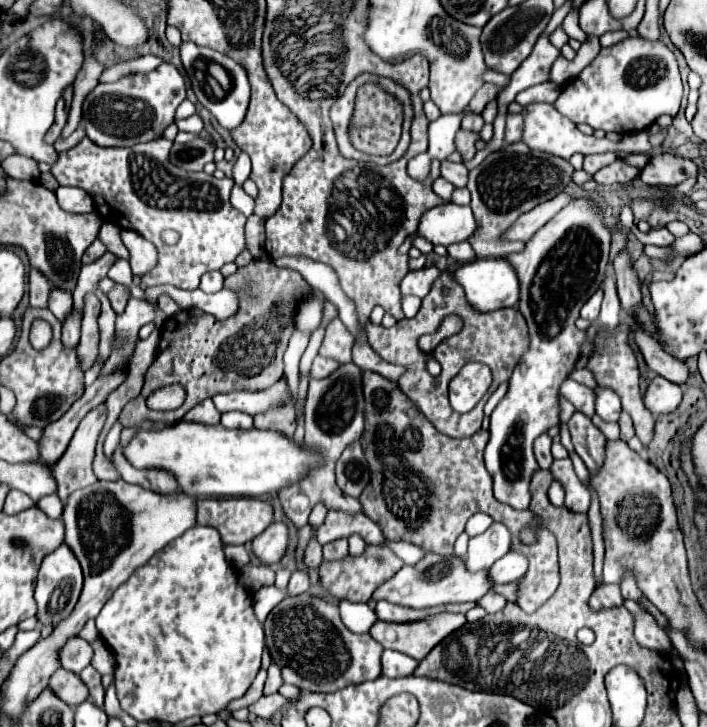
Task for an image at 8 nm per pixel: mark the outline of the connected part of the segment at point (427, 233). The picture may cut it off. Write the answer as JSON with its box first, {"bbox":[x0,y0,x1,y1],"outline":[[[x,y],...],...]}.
{"bbox":[418,203,478,245],"outline":[[[442,203],[420,219],[418,233],[432,241],[434,245],[452,245],[470,239],[478,231],[476,217],[470,207],[460,207],[456,203]]]}

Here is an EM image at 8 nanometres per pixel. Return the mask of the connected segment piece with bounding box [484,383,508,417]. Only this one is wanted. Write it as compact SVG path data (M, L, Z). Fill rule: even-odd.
M502 383L502 385L500 385L500 387L498 387L498 389L496 389L496 391L490 395L490 399L488 399L486 407L484 407L484 415L486 415L486 417L488 417L488 415L494 411L494 407L498 405L498 401L500 401L500 399L506 395L506 389L508 389L508 385L506 385L506 383Z

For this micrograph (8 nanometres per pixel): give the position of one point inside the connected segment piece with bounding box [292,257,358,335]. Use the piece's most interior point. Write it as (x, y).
(317, 275)

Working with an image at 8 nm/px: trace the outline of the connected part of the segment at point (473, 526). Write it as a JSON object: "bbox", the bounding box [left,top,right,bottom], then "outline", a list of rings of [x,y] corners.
{"bbox":[466,513,492,537],"outline":[[[476,513],[468,523],[466,523],[466,533],[470,537],[476,537],[476,535],[482,535],[490,525],[492,525],[492,517],[486,515],[486,513]]]}

